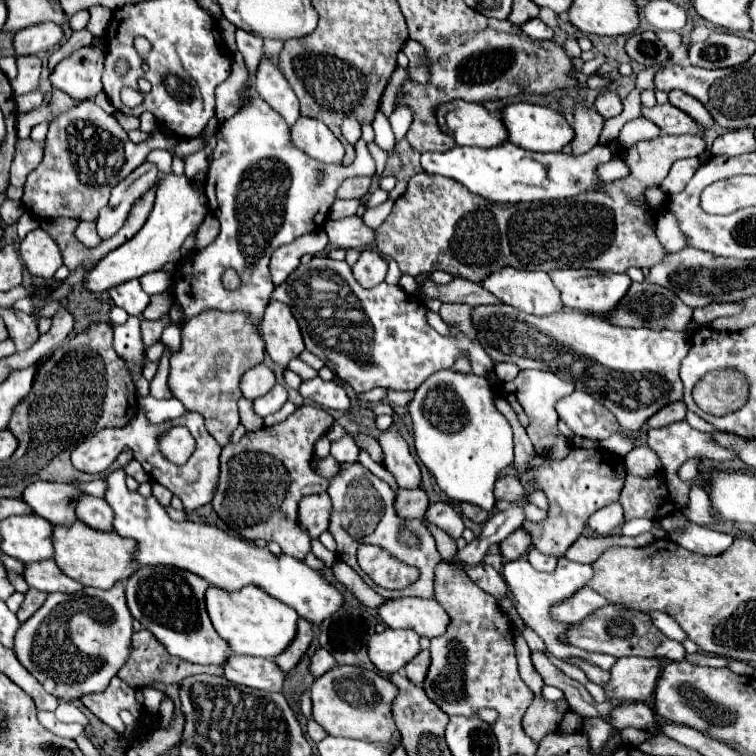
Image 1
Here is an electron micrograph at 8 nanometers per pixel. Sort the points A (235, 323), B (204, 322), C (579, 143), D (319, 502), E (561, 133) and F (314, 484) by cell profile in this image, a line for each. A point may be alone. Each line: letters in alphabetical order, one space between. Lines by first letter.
A B
C
D
E
F

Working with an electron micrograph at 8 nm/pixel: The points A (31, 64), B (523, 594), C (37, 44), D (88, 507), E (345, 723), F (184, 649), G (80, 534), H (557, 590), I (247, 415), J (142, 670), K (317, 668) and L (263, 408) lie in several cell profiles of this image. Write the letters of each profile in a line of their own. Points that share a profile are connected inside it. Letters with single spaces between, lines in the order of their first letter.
A
B H
C
D
E
F
G
I
J
K
L

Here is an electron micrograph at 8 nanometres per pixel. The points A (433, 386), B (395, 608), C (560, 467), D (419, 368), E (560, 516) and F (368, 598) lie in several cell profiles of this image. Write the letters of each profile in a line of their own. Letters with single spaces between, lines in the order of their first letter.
A
B
C E
D
F

